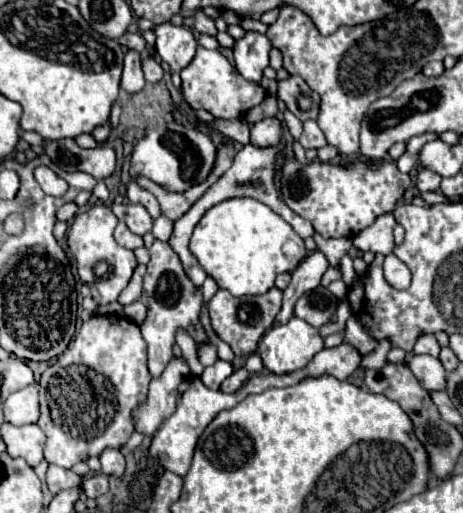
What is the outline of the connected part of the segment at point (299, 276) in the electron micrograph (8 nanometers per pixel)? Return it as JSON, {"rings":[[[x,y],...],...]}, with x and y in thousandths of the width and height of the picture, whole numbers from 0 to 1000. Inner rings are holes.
{"rings":[[[691,489],[670,493],[635,528],[631,528],[631,548],[613,563],[613,583],[609,583],[609,602],[596,614],[596,630],[609,634],[622,622],[635,618],[635,591],[661,571],[674,567],[691,556],[691,544],[700,528],[708,524],[708,509]]]}

